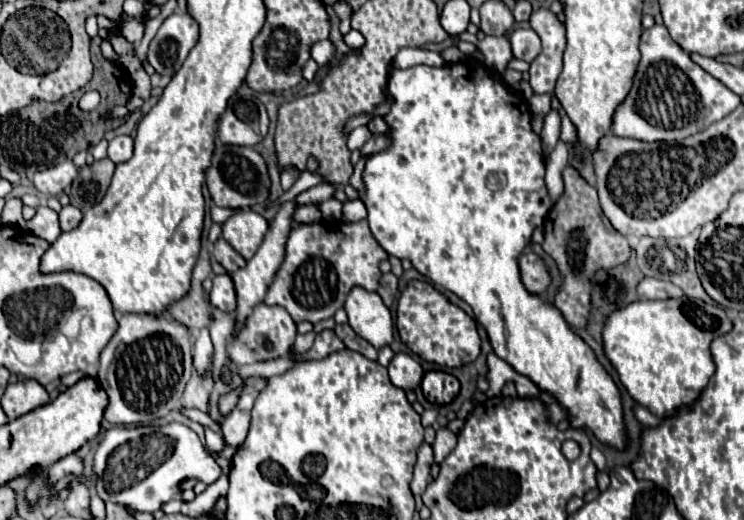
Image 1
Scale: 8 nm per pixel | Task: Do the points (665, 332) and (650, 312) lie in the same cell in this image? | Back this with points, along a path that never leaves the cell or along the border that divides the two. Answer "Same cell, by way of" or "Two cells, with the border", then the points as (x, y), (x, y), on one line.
Same cell, by way of (652, 322)

